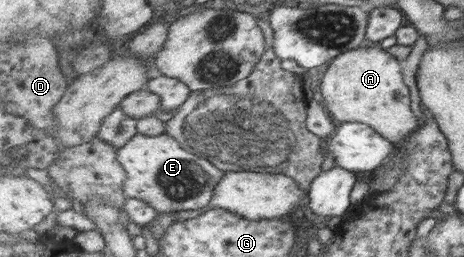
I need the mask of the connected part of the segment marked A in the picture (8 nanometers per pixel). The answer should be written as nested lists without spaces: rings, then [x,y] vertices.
[[[380,46],[347,51],[335,57],[320,84],[321,98],[333,120],[343,123],[364,123],[394,144],[414,134],[419,127],[412,111],[410,89],[404,83],[402,61]]]

